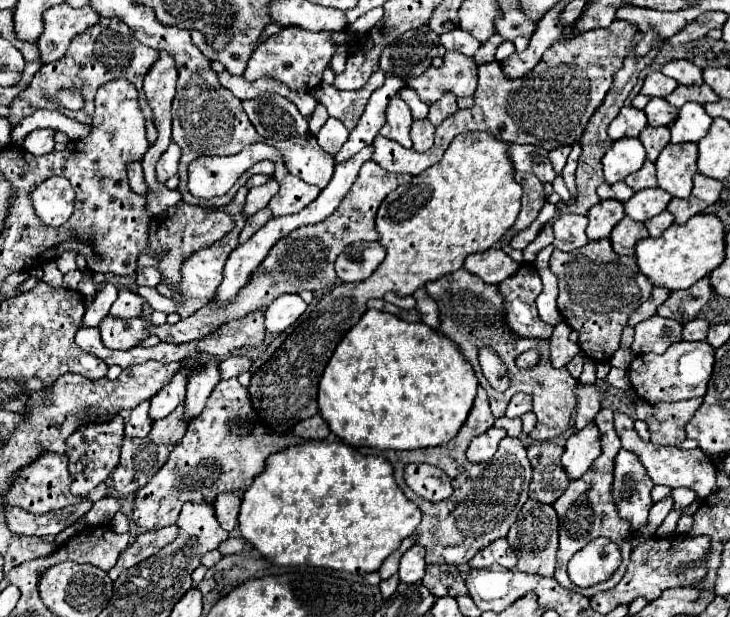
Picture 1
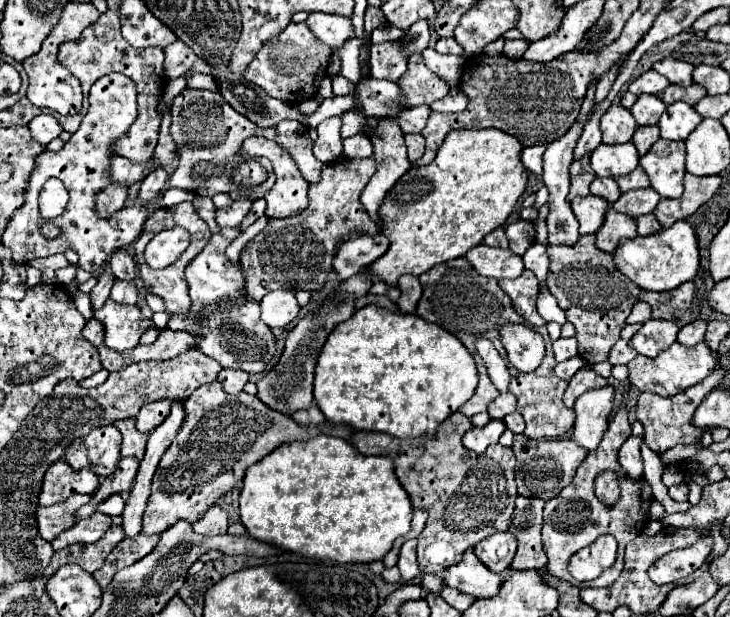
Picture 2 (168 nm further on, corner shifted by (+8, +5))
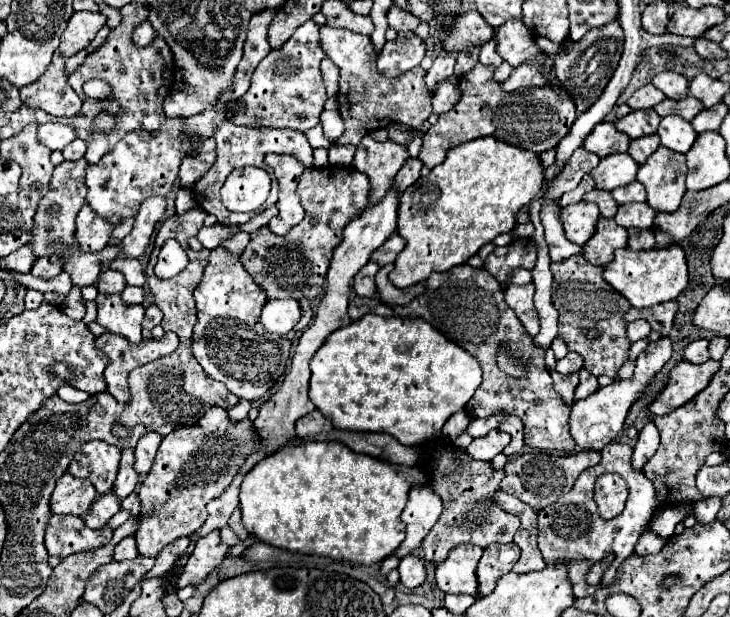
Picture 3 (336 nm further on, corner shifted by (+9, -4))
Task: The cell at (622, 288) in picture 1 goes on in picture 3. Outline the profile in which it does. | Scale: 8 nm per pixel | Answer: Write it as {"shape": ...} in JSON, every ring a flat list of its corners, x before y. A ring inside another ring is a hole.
{"shape":[[583,252,561,260,561,262,553,262,551,264,551,272,553,272,553,306,559,312,559,338,565,340,567,348,581,354,585,360,585,370,589,370,593,376,609,376,615,378,617,370,625,364,627,360,627,352,629,352,629,338,627,338,627,322,625,322,625,312,631,308,629,300,625,300,625,296,617,294,603,278,603,268,601,266,593,266,583,258],[587,332,595,332,595,338,589,338]]}

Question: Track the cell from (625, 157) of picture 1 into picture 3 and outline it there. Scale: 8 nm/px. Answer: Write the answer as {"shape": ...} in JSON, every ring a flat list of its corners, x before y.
{"shape":[[613,154,607,158,601,158,599,166,591,170,591,176,601,190,615,190,619,186,625,186,635,180,639,164,629,154]]}

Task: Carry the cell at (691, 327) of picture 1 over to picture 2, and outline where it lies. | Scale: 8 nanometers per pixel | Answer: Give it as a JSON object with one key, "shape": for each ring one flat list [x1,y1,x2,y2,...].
{"shape":[[706,321,688,323,686,327,682,327,682,329,678,331,678,343,692,347,692,345,704,341,704,333,706,333]]}

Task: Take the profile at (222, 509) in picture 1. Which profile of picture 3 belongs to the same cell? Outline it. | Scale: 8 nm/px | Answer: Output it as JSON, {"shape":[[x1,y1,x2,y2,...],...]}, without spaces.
{"shape":[[219,530,209,532,209,536,203,536,195,542,193,554,189,556,183,574,177,580,177,588,183,588,187,584,201,584,201,580,205,580,205,576,217,566,221,564,221,560,225,558,229,546,221,542]]}

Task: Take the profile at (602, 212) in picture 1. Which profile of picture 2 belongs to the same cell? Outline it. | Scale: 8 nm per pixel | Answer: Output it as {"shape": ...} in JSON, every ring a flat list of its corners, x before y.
{"shape":[[594,195,572,199,570,205,572,205,572,211,580,223,580,235,596,233,600,229,600,225,604,223,606,209,610,207,606,199,594,197]]}

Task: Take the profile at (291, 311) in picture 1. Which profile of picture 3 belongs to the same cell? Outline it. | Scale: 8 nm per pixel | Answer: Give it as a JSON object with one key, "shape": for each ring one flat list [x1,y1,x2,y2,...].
{"shape":[[267,300,261,312,261,324,265,330,285,336,289,334,301,318,301,308,297,300]]}

